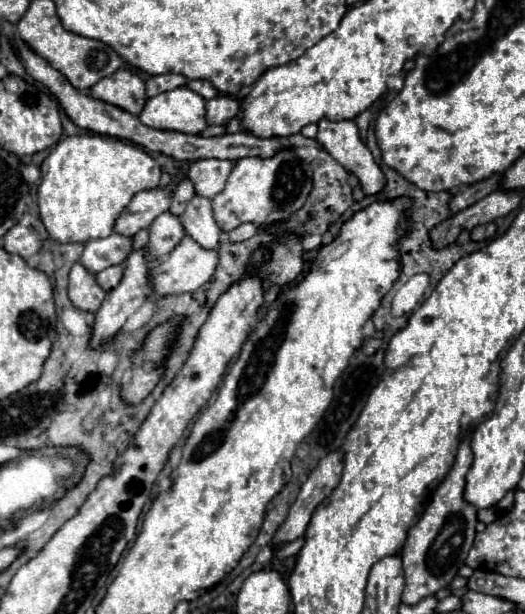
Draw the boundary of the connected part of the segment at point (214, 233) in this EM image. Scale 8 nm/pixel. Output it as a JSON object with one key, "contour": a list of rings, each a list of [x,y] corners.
{"contour":[[[195,195],[181,215],[181,223],[187,235],[193,237],[193,241],[197,241],[203,249],[215,249],[219,245],[221,229],[213,219],[211,199]]]}

